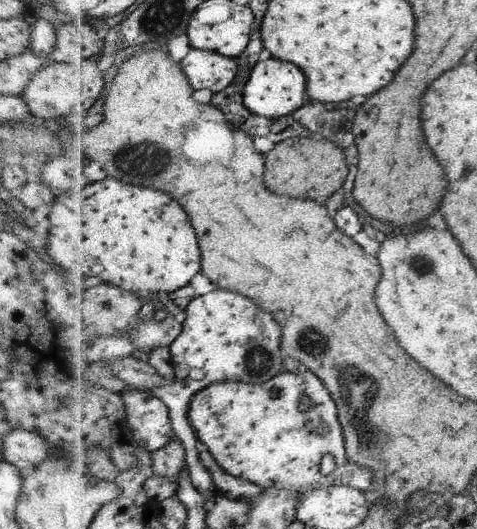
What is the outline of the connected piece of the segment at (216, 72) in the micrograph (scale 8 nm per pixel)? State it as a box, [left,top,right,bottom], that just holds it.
[182,48,240,93]

